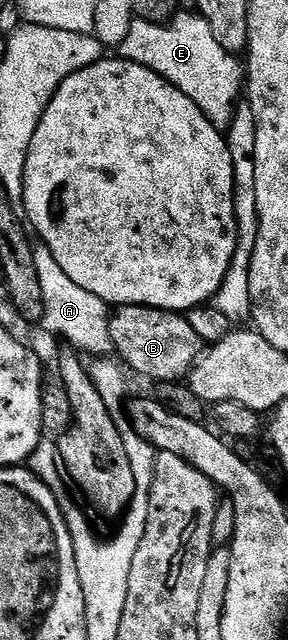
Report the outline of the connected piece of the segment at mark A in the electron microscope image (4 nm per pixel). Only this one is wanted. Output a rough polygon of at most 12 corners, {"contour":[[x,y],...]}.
{"contour":[[35,245],[41,325],[83,355],[111,353],[108,303]]}

